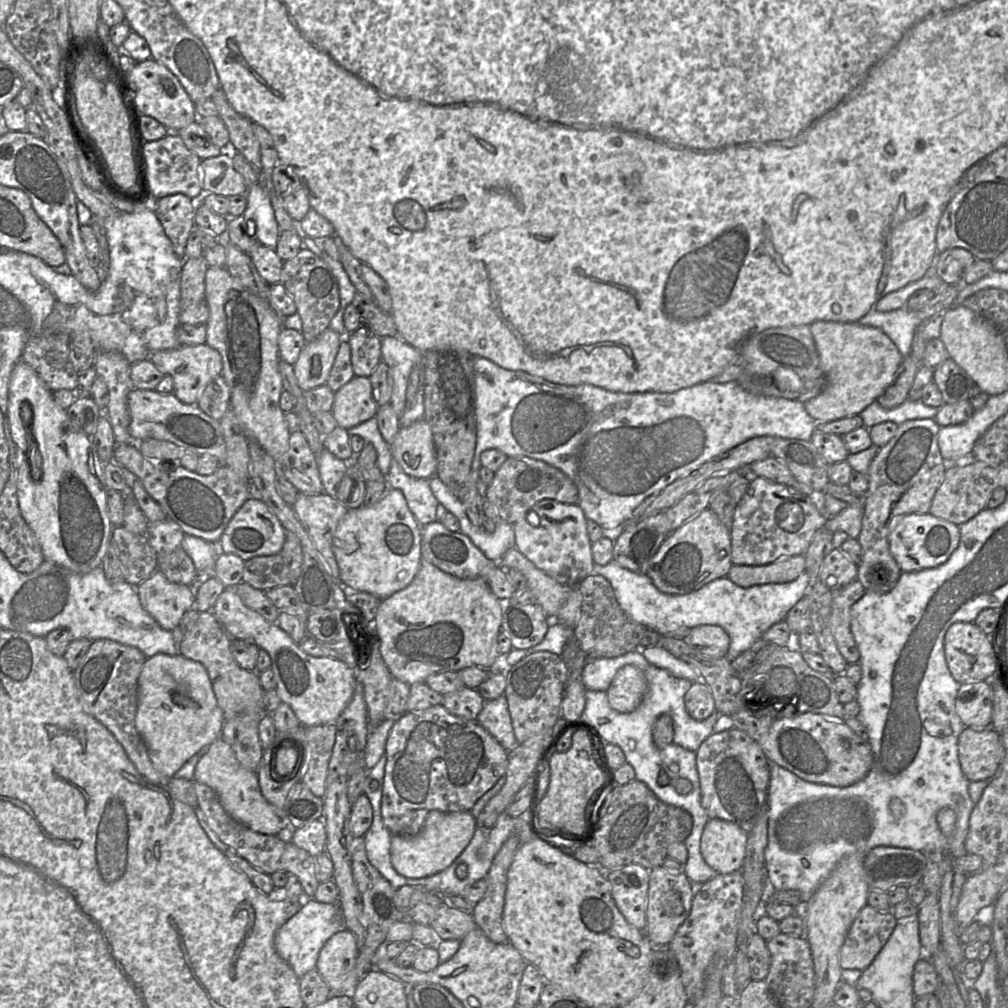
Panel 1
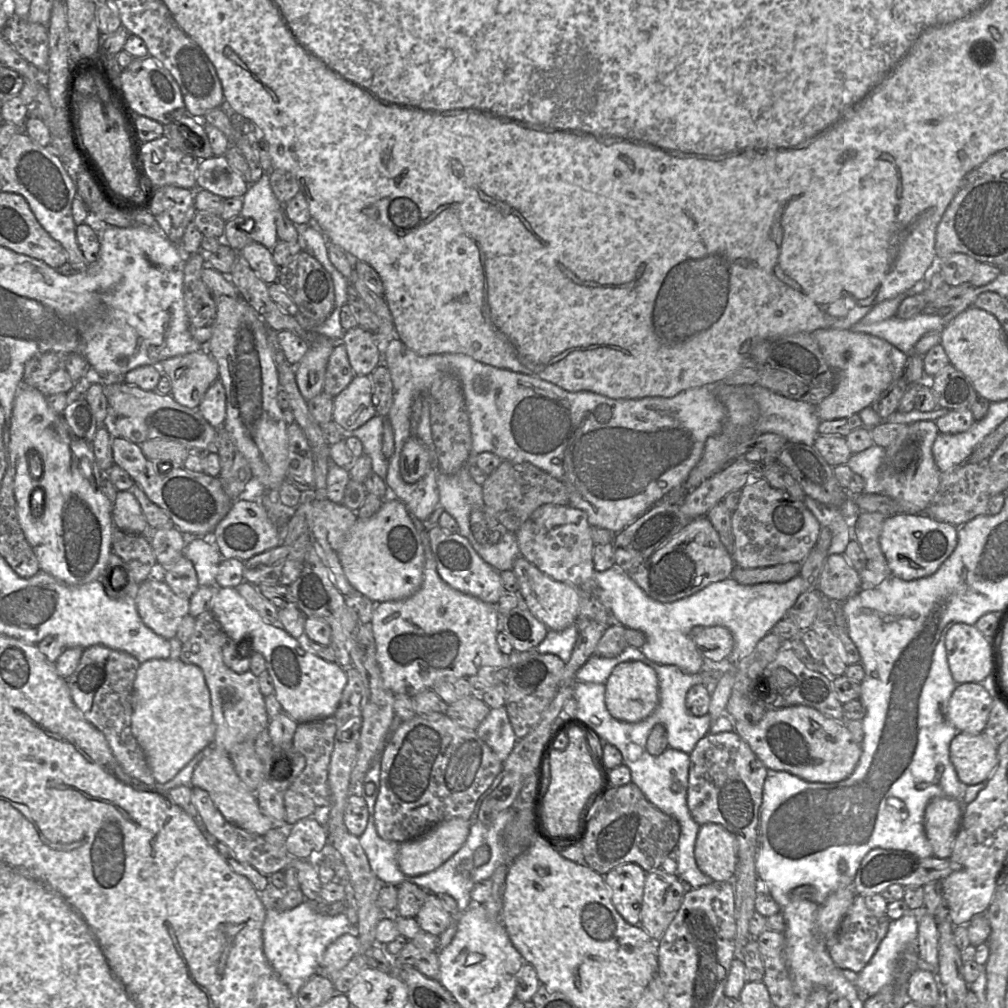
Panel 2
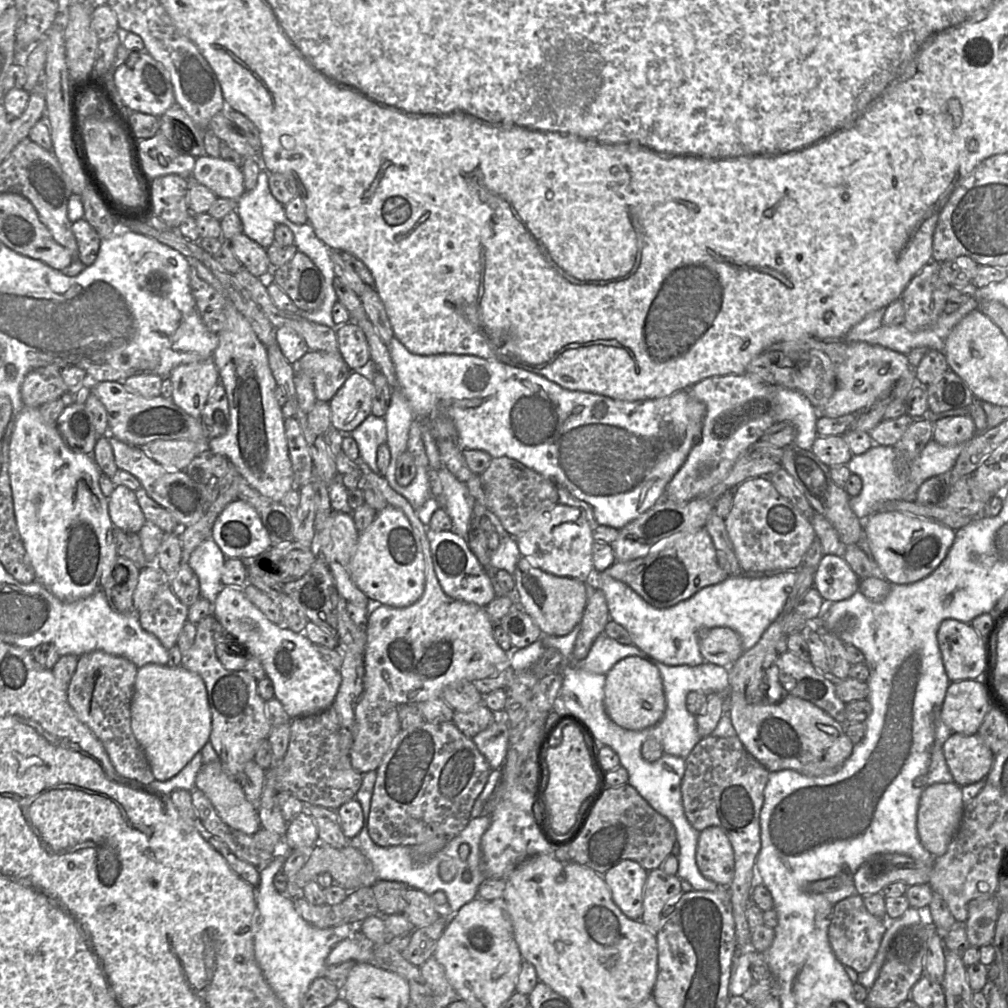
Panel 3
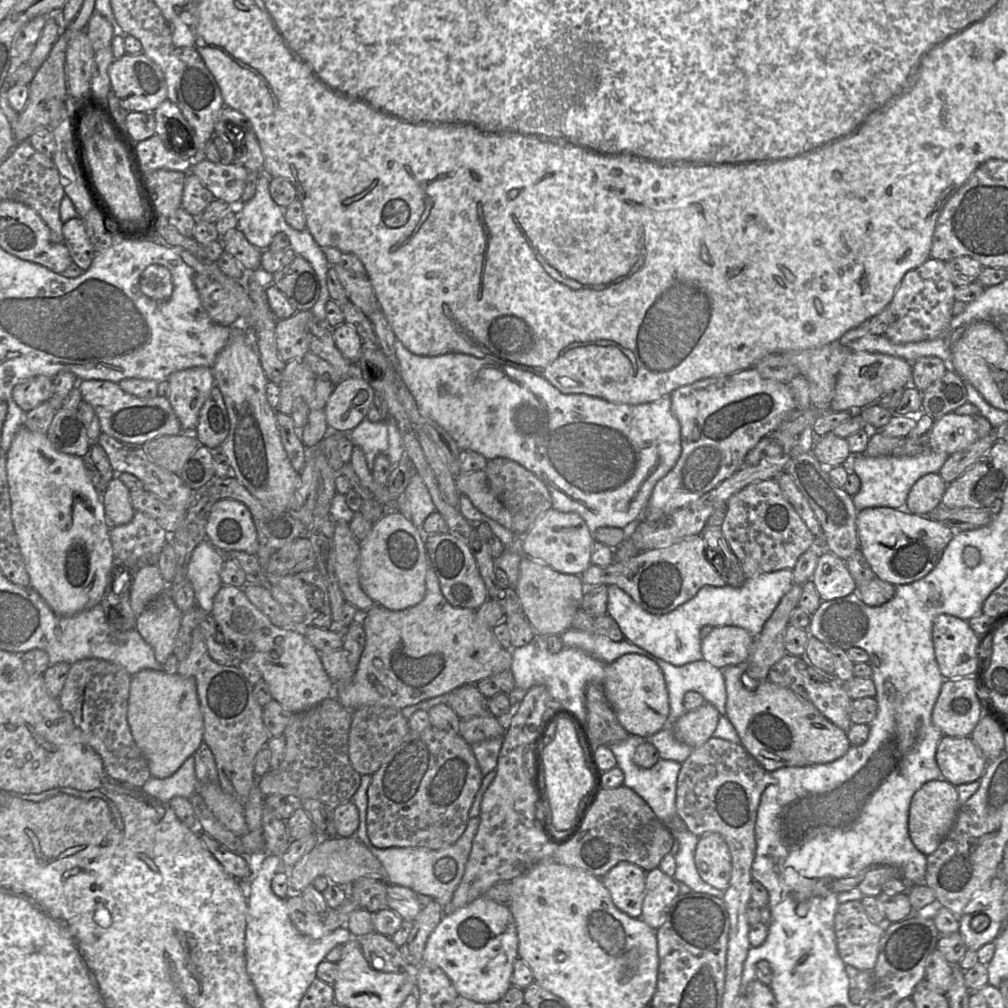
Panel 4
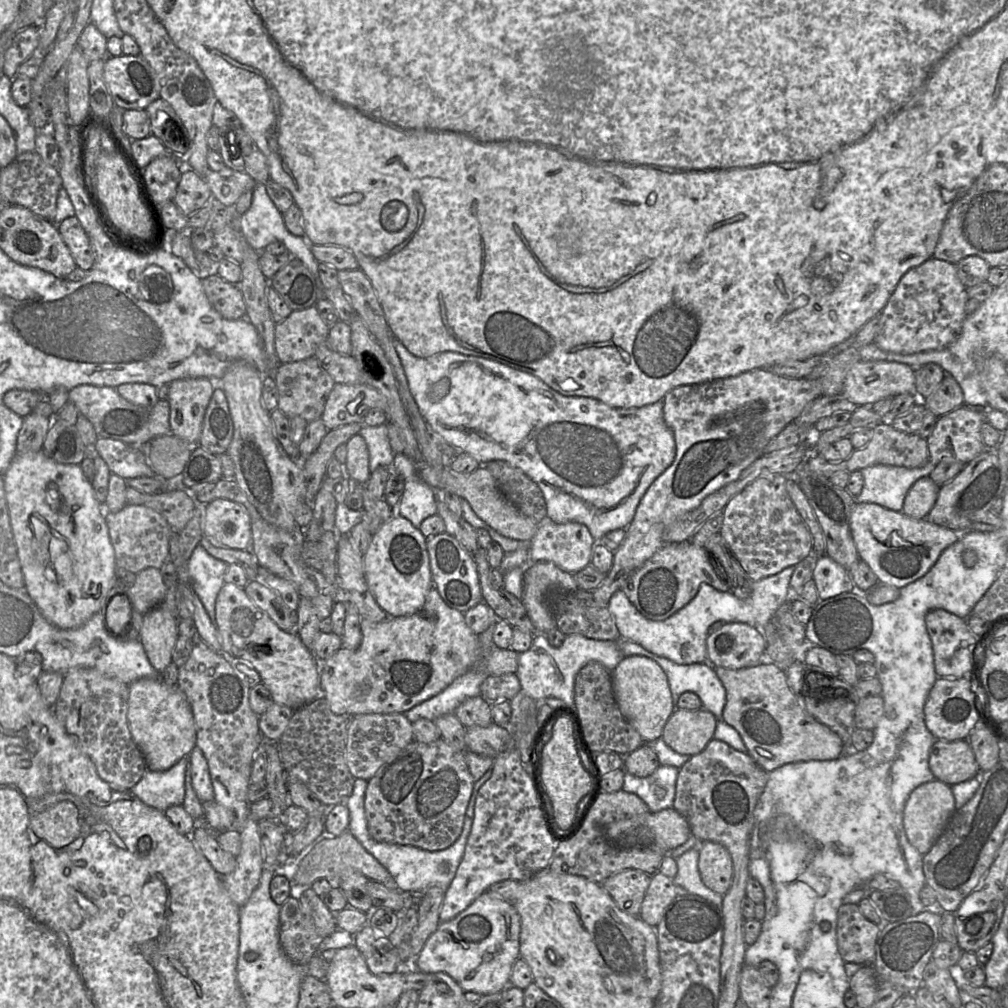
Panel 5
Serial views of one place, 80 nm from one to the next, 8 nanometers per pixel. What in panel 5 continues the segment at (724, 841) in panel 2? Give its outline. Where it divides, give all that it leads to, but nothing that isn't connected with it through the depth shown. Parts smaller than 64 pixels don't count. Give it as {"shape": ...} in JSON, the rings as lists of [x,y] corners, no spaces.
{"shape":[[[701,842],[699,846],[698,870],[704,885],[724,896],[733,878],[733,863],[728,850],[720,843]]]}

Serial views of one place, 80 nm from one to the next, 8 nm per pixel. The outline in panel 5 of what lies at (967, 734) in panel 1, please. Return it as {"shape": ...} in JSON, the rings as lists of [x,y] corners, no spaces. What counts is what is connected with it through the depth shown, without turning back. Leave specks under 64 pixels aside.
{"shape":[[[968,739],[936,740],[929,752],[928,765],[935,779],[950,787],[980,776]]]}

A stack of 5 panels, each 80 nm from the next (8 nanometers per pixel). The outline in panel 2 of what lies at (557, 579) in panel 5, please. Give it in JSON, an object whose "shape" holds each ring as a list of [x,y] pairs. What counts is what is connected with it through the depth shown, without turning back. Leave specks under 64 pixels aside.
{"shape":[[[520,555],[515,559],[512,570],[517,577],[523,605],[549,630],[562,631],[576,622],[579,612],[578,587],[552,579]]]}

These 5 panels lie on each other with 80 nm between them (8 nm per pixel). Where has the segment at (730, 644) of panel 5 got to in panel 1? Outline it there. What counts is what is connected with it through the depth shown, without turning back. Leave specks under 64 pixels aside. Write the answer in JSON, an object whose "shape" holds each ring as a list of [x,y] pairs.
{"shape":[[[700,625],[691,629],[685,642],[703,655],[724,658],[729,650],[730,637],[718,625]]]}

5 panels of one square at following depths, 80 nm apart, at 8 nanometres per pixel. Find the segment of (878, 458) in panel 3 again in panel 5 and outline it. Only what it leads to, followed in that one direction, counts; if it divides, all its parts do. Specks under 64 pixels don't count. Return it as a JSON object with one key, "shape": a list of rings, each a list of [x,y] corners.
{"shape":[[[928,461],[918,468],[905,468],[891,465],[874,465],[861,471],[864,478],[864,486],[861,493],[854,497],[854,503],[875,503],[895,512],[901,512],[904,499],[912,485],[922,477],[929,476],[935,469],[935,464]]]}

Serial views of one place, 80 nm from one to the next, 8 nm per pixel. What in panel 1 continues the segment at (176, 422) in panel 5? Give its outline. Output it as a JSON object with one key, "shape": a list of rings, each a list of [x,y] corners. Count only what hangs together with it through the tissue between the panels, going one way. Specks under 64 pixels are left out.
{"shape":[[[208,344],[199,345],[179,345],[174,348],[161,349],[153,352],[149,360],[154,363],[157,369],[164,375],[169,375],[173,380],[173,394],[185,404],[196,404],[199,400],[200,395],[206,388],[206,386],[217,376],[222,373],[222,357],[220,353],[211,348]]]}

